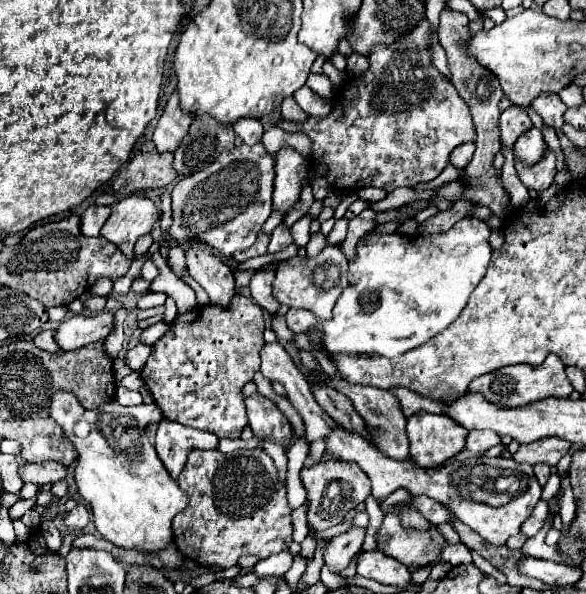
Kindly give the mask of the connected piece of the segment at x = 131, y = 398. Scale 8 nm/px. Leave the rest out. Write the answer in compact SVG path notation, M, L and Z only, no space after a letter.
M118 385L118 391L116 391L116 399L122 403L122 405L140 405L142 403L142 395L138 391L130 391L122 385Z

